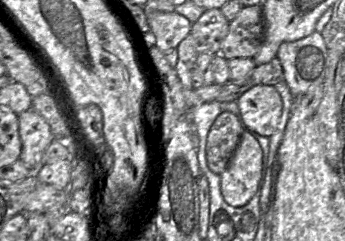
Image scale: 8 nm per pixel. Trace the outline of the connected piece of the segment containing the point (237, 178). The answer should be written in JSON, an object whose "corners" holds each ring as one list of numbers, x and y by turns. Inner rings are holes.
{"corners":[[249,131,244,134,231,160,221,174,221,192,224,200,232,207,243,207,261,189,264,181,263,151,257,138]]}

